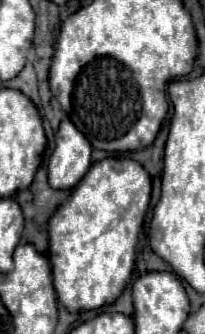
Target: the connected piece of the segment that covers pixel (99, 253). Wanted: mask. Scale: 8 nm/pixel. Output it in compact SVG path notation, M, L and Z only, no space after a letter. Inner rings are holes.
M106 157L92 163L86 177L76 185L70 199L64 201L48 221L48 259L52 263L52 281L58 301L70 311L90 311L114 303L132 277L136 241L150 205L150 175L134 159Z

